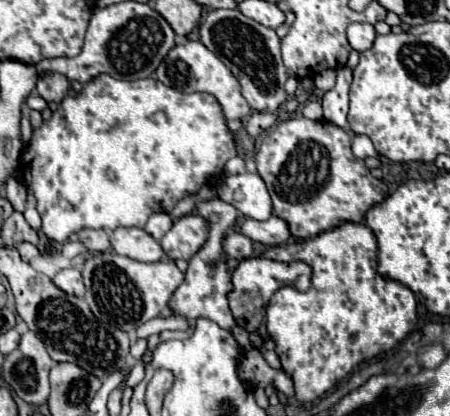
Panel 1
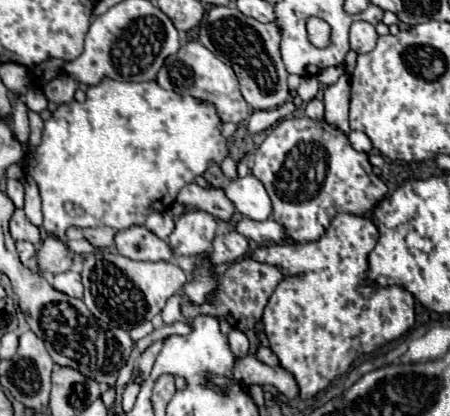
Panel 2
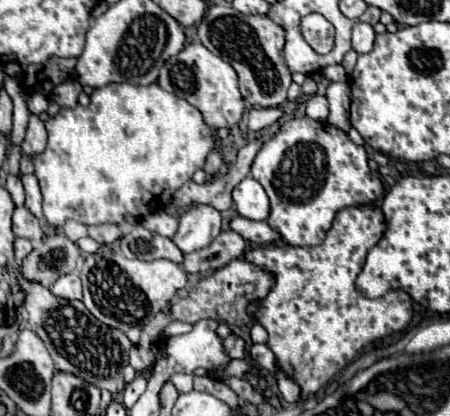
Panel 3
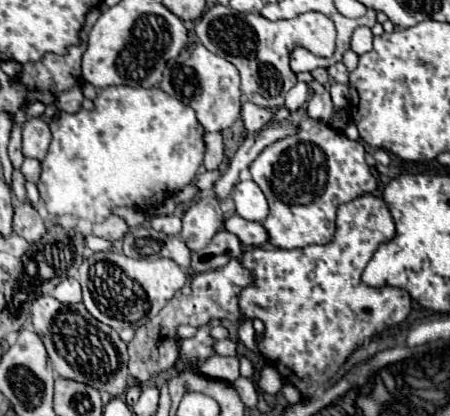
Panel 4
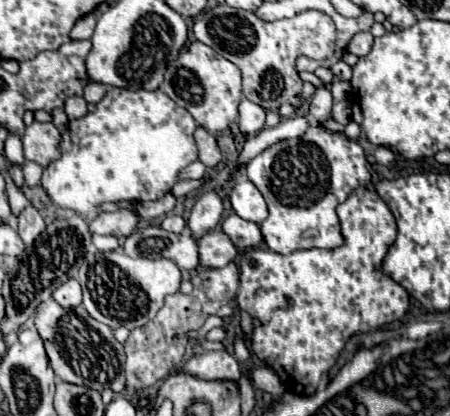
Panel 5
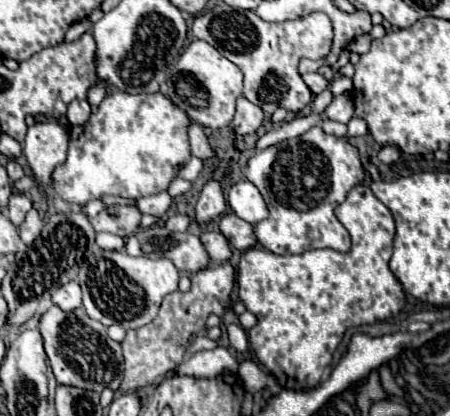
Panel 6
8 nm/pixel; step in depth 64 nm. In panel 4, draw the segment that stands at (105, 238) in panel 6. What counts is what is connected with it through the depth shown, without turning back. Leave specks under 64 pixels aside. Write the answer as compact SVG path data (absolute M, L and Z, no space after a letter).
M86 236L86 238L84 238L84 244L86 244L92 252L104 252L104 250L108 250L108 248L112 246L108 240L100 240L98 236Z

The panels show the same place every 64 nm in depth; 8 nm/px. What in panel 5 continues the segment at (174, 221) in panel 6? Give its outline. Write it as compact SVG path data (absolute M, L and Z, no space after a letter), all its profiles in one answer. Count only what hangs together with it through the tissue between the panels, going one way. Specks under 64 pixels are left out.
M166 216L166 218L160 222L160 228L166 230L166 232L176 232L176 234L180 234L180 232L184 232L186 222L184 222L182 216Z

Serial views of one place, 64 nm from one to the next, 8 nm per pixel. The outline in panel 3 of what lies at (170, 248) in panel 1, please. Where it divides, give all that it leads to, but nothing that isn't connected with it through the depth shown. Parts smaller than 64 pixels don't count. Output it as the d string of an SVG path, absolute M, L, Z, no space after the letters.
M204 204L188 208L180 216L180 226L178 232L174 234L172 242L184 252L194 252L208 248L208 244L220 234L222 230L222 218L220 212L214 208L208 208Z

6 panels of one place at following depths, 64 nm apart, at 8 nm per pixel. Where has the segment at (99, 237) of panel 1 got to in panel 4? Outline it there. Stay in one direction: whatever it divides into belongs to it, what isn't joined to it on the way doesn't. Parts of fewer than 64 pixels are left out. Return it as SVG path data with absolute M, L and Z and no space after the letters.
M110 216L106 222L92 226L92 234L94 234L94 236L106 238L106 240L110 240L110 242L124 238L126 232L128 232L128 226L126 226L126 222L124 222L120 216Z

